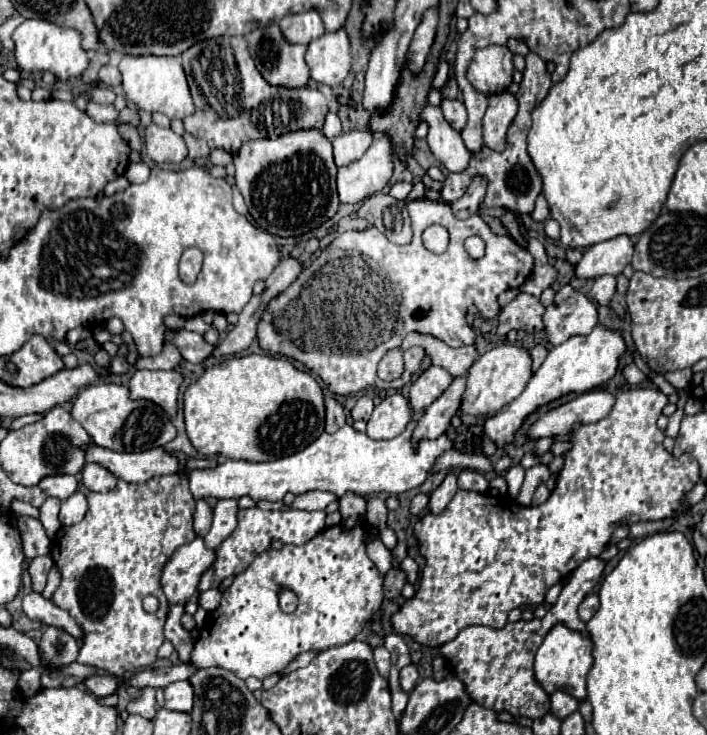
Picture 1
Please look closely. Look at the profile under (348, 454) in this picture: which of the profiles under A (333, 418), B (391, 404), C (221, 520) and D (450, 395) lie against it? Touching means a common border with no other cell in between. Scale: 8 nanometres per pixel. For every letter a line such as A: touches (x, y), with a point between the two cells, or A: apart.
A: touches (335, 430)
B: touches (389, 438)
C: touches (227, 499)
D: touches (422, 439)

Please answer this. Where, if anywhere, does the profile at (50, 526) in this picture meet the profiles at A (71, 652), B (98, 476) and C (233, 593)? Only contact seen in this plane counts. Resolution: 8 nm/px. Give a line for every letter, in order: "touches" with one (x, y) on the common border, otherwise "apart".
A: apart
B: apart
C: apart

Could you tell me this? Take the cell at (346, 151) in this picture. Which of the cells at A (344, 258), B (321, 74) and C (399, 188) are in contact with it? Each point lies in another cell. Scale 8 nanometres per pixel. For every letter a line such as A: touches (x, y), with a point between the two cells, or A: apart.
A: apart
B: apart
C: apart

